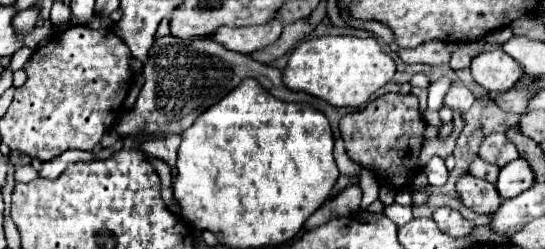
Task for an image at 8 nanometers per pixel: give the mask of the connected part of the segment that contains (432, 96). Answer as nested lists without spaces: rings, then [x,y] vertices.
[[[439,79],[437,83],[429,85],[429,111],[439,111],[443,105],[443,97],[451,83],[447,79]]]

